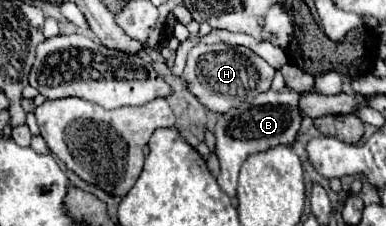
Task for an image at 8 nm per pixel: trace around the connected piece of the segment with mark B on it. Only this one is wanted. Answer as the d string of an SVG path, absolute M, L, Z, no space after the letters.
M285 87L283 91L265 91L259 93L249 105L243 103L239 107L233 107L231 111L223 113L215 125L215 155L219 157L221 163L221 173L219 173L219 187L229 195L235 197L235 187L237 187L237 175L243 165L243 161L255 153L269 151L279 145L291 147L297 139L303 115L299 107L299 99L305 93L293 91Z

